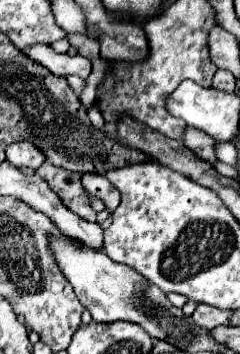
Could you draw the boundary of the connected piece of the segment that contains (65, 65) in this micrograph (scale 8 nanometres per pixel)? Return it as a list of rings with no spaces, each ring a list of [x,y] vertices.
[[[32,45],[28,49],[22,49],[22,53],[34,61],[40,61],[46,69],[50,69],[54,75],[60,75],[60,77],[78,75],[78,77],[86,79],[90,73],[90,61],[86,57],[58,54],[48,45]]]

